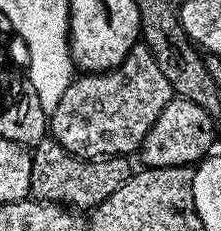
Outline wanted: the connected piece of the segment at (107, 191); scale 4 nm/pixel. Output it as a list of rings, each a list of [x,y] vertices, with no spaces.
[[[51,136],[45,137],[35,147],[32,156],[30,195],[34,199],[56,202],[66,208],[76,208],[81,212],[88,211],[103,200],[107,200],[107,196],[115,192],[115,188],[123,188],[123,184],[129,179],[131,173],[128,157],[114,156],[92,160],[76,158],[74,154],[64,150]]]

